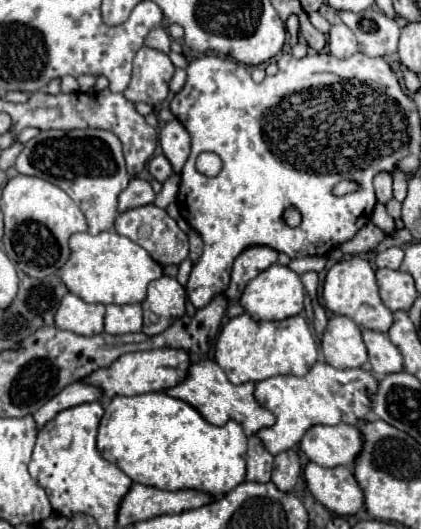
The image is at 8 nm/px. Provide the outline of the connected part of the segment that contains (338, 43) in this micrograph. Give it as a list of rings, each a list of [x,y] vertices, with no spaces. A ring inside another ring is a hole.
[[[345,23],[331,25],[327,45],[329,45],[331,55],[335,55],[339,59],[347,59],[347,57],[351,57],[353,53],[359,51],[357,37],[353,35],[353,31],[349,31],[349,27],[345,27]]]

